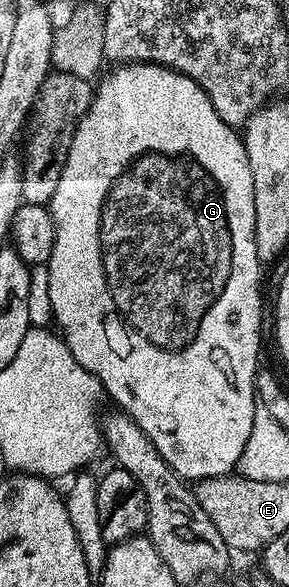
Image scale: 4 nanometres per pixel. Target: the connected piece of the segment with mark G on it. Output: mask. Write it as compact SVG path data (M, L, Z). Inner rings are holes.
M132 62L114 67L112 70L114 72L101 85L99 83L96 85L91 106L84 118L77 124L75 138L71 138L71 150L67 154L67 162L63 166L63 175L59 178L59 187L47 205L51 218L55 222L55 246L51 250L51 258L48 262L53 319L65 345L69 347L71 354L75 354L75 362L79 362L79 366L83 366L83 370L87 370L99 381L102 389L107 393L108 399L110 396L117 403L114 405L125 415L131 417L139 426L139 430L143 430L143 434L147 434L149 441L156 446L159 454L182 480L196 482L216 476L228 476L236 469L239 458L247 446L247 438L251 438L251 426L259 403L254 393L254 384L259 369L257 355L261 352L261 268L263 268L263 262L257 256L255 246L255 182L251 174L245 142L239 135L238 129L223 122L223 118L219 118L215 106L211 106L211 98L207 98L205 91L194 80L187 78L181 72L176 72L173 68L164 68L162 64L134 64Z

